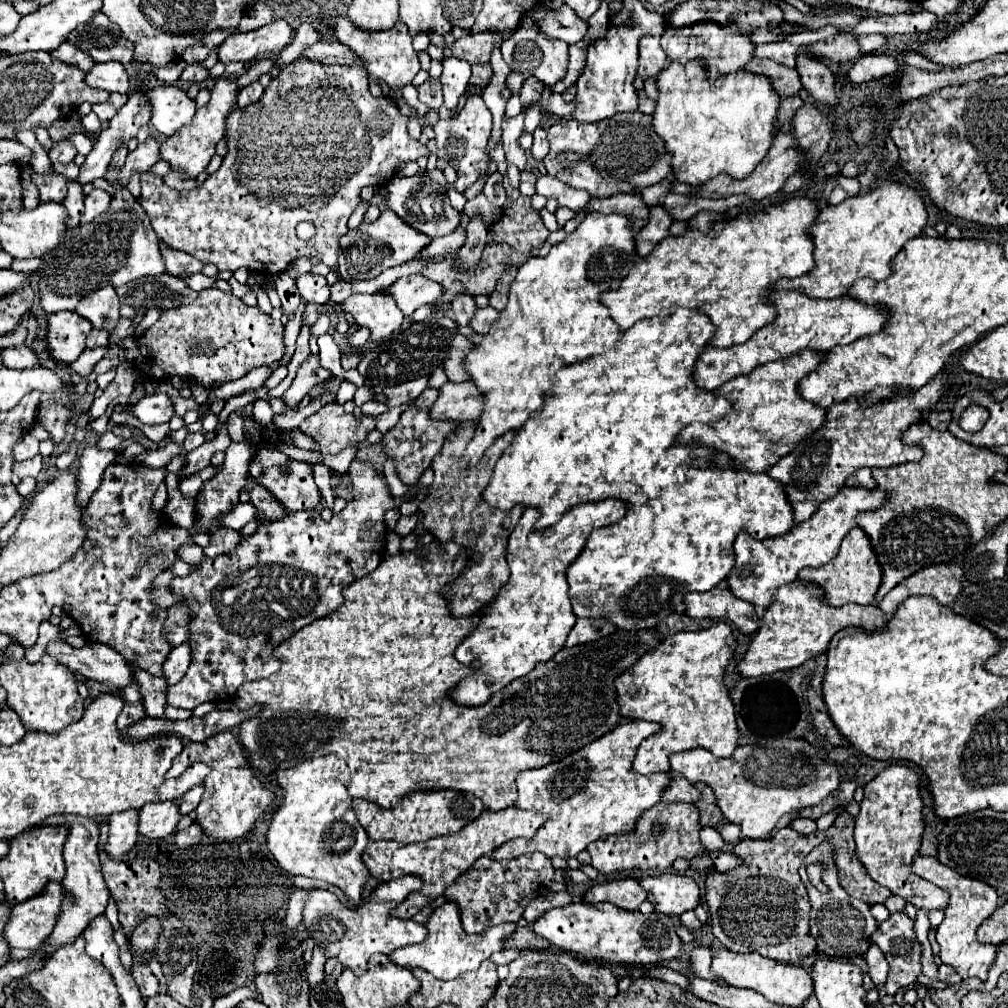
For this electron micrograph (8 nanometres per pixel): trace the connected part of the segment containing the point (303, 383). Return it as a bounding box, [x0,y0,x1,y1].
[281,355,331,409]

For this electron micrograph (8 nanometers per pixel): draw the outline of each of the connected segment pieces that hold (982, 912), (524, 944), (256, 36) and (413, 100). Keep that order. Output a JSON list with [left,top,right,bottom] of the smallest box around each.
[[911,855,997,981],[505,925,551,949],[217,21,291,63],[402,83,429,116]]

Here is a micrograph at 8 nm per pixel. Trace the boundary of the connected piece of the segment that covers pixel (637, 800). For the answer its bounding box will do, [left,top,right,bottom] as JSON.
[515,721,669,859]

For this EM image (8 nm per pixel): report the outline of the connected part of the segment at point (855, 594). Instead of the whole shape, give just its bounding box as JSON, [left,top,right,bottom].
[799,527,881,607]

